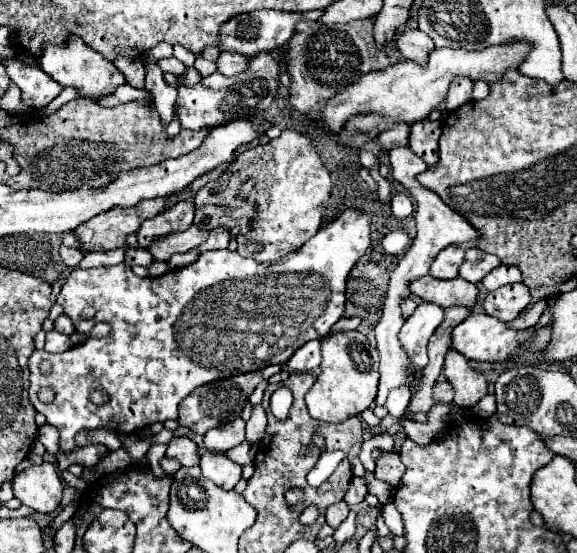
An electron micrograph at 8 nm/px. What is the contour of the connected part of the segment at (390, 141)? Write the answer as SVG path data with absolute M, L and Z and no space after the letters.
M395 124L391 130L381 132L375 138L375 142L385 150L391 150L395 146L407 146L409 144L409 126L407 124Z

